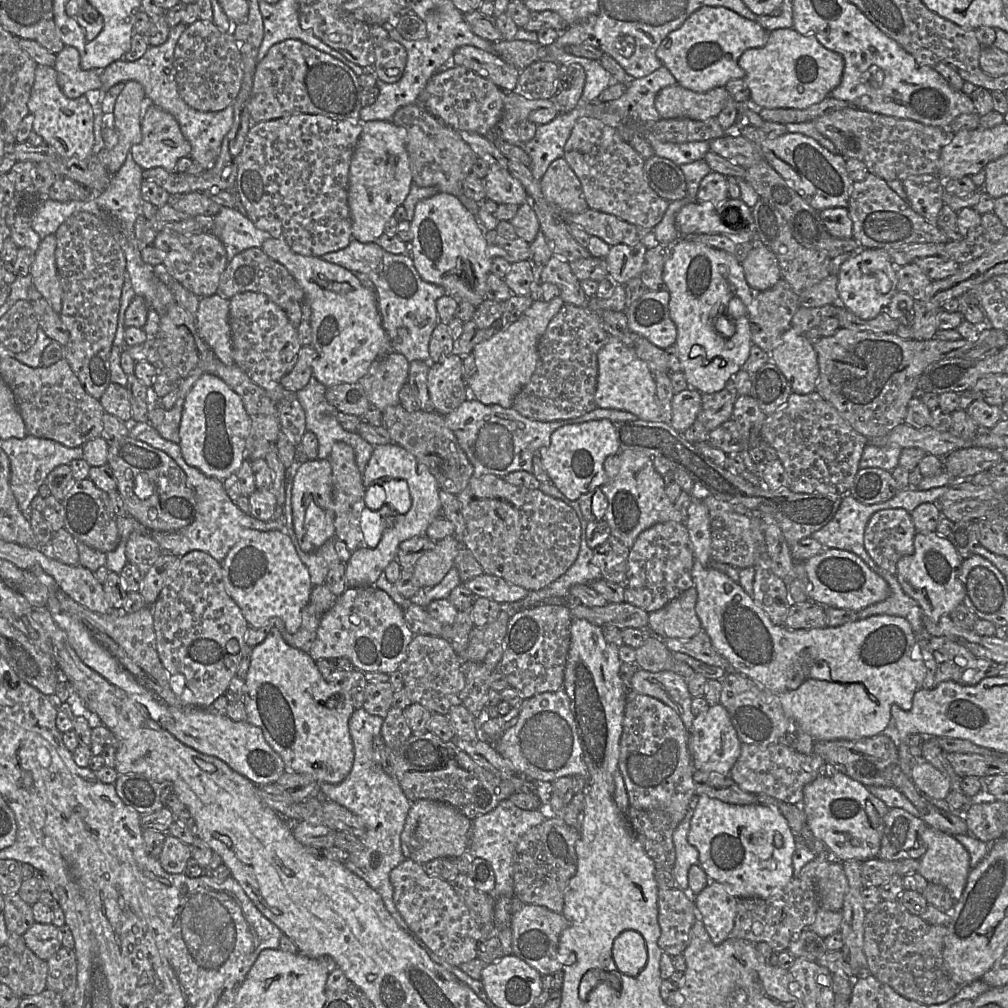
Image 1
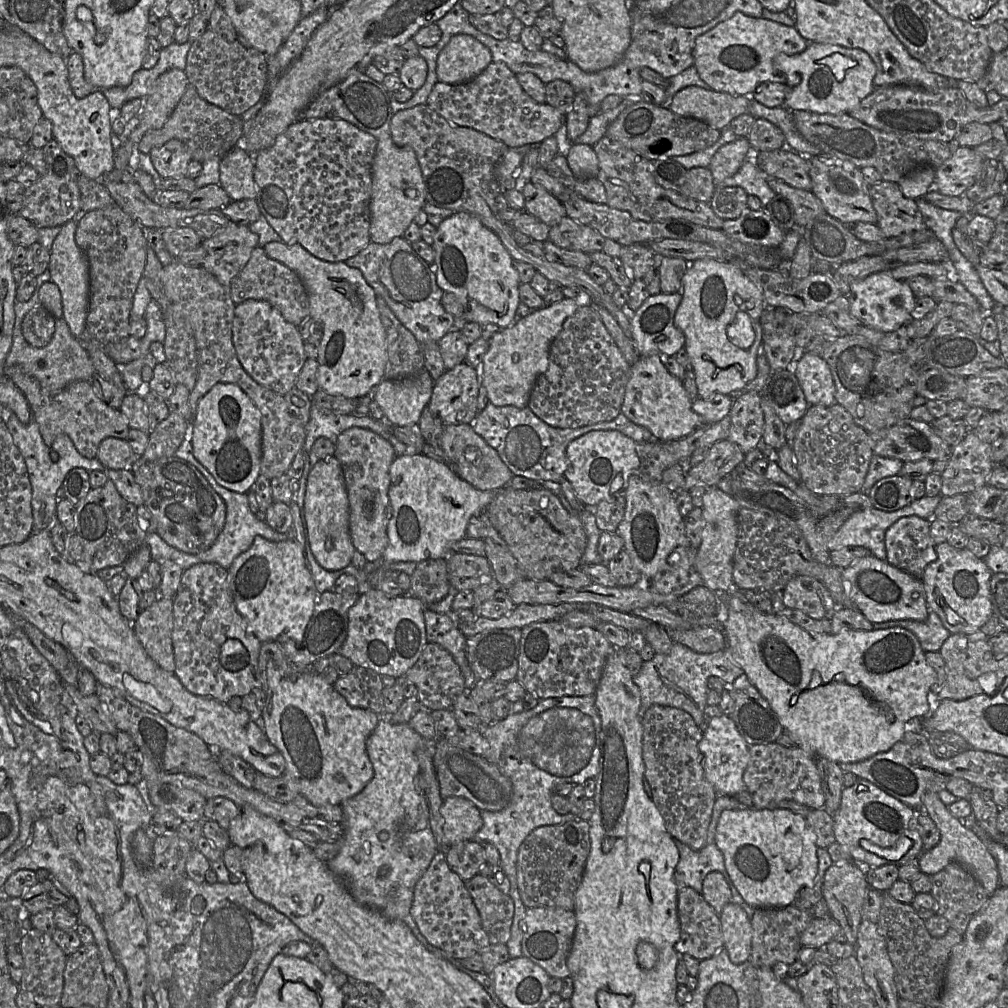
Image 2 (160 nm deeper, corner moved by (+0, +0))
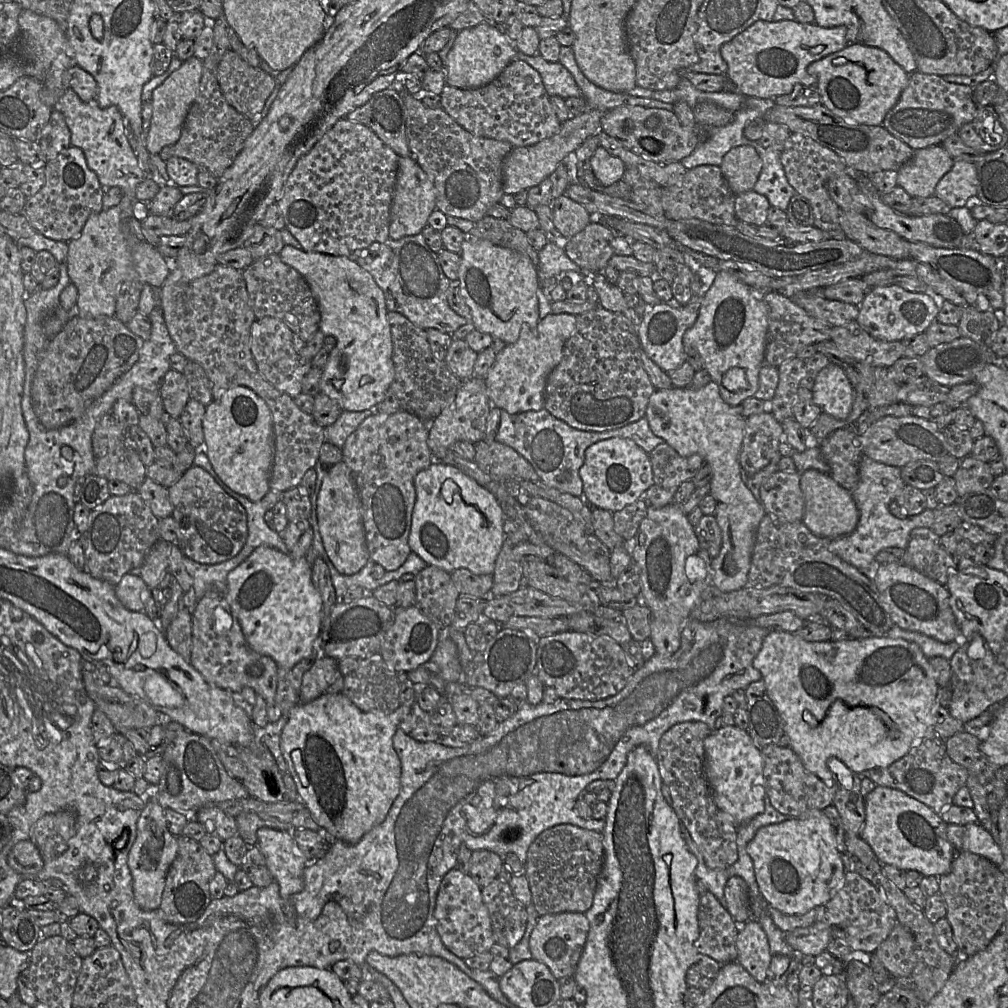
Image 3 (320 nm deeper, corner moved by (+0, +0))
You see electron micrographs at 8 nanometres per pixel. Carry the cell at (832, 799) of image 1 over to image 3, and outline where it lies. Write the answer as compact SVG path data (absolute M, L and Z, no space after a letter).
M876 786L864 799L866 815L859 836L883 865L915 870L923 876L939 877L950 871L958 851L947 840L947 823L939 814L907 794L885 786Z

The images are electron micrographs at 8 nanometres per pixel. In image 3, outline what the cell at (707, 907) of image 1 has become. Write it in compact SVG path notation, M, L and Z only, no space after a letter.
M749 920L739 930L736 946L737 960L757 981L766 982L772 959L768 938L756 920Z

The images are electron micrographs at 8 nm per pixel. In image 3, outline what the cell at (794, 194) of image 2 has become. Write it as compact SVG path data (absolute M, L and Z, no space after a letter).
M841 211L839 230L844 238L855 242L866 252L892 259L909 258L906 240L892 231L879 228L865 214Z

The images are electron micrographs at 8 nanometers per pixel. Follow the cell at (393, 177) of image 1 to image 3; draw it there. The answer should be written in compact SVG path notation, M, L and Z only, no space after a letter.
M399 157L390 209L390 239L399 240L406 236L420 234L428 226L428 218L434 210L436 210L436 190L433 182L413 157Z

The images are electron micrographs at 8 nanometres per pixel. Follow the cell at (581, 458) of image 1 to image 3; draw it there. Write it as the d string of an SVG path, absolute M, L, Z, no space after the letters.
M620 437L601 440L589 446L579 475L583 482L582 498L590 506L609 512L635 503L653 484L649 454L633 440Z

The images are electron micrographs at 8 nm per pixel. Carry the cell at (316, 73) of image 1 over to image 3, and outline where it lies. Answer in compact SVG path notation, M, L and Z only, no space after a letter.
M387 88L375 93L344 119L370 128L399 157L412 157L406 136L404 99L394 89Z

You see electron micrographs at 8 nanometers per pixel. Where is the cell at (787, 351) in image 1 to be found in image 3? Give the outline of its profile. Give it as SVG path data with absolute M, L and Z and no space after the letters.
M829 363L823 368L811 392L813 402L825 414L838 420L846 420L850 416L856 393L840 366Z

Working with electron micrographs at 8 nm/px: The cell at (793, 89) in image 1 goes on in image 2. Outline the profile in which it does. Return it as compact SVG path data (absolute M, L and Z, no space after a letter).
M809 43L799 54L780 53L773 61L776 70L786 77L791 88L783 107L789 111L809 111L817 114L848 114L874 89L876 65L863 50L838 45Z

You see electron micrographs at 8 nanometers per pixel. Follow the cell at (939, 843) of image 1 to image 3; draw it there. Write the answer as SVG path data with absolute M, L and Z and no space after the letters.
M978 823L968 824L964 827L965 835L961 851L981 855L996 864L1001 870L1003 853L992 835Z

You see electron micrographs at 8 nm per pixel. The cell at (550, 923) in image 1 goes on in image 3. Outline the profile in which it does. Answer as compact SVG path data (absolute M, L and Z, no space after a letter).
M561 912L540 916L529 940L532 959L547 965L557 979L574 976L589 929L590 922L585 913Z

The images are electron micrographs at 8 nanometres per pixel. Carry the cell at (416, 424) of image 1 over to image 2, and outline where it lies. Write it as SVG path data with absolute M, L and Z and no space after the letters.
M469 424L445 425L440 439L444 462L463 480L481 491L499 492L507 487L513 474L495 449L489 446Z

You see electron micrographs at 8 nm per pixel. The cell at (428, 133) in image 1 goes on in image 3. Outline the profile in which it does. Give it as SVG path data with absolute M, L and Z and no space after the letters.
M403 87L406 136L414 160L427 173L436 190L436 209L447 216L479 222L500 201L503 192L503 162L513 149L506 141L475 136L442 108L433 109Z

